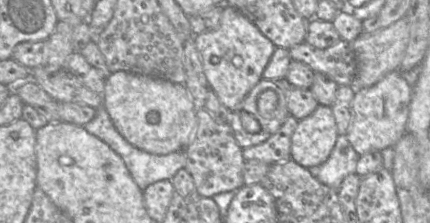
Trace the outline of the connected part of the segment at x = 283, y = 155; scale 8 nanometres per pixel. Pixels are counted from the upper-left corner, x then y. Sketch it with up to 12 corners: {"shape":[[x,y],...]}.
{"shape":[[291,114],[261,144],[243,149],[244,160],[272,165],[291,159],[298,120]]}

